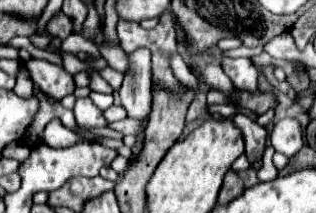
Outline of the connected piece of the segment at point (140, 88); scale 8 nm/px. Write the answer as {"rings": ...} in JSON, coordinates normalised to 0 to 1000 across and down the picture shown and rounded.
{"rings":[[[437,230],[411,249],[411,333],[399,343],[392,399],[380,408],[386,502],[399,512],[405,549],[449,568],[449,606],[430,634],[430,681],[418,690],[418,728],[405,765],[424,765],[449,709],[449,653],[462,606],[462,559],[481,512],[475,408],[481,408],[481,258],[462,230]]]}

